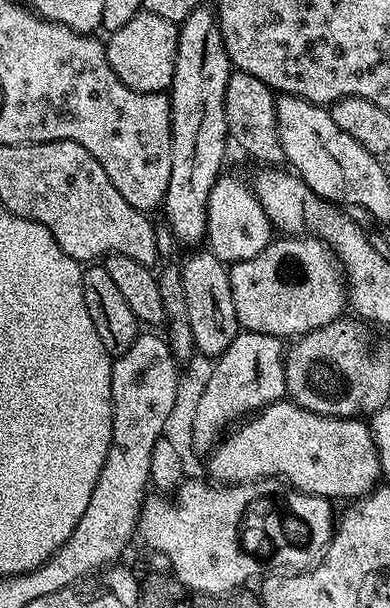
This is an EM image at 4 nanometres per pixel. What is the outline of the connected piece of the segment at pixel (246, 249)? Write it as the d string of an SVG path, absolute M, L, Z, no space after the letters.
M222 174L217 177L211 190L207 206L207 230L205 231L208 247L222 258L244 258L259 254L274 239L275 229L252 187L237 176Z

